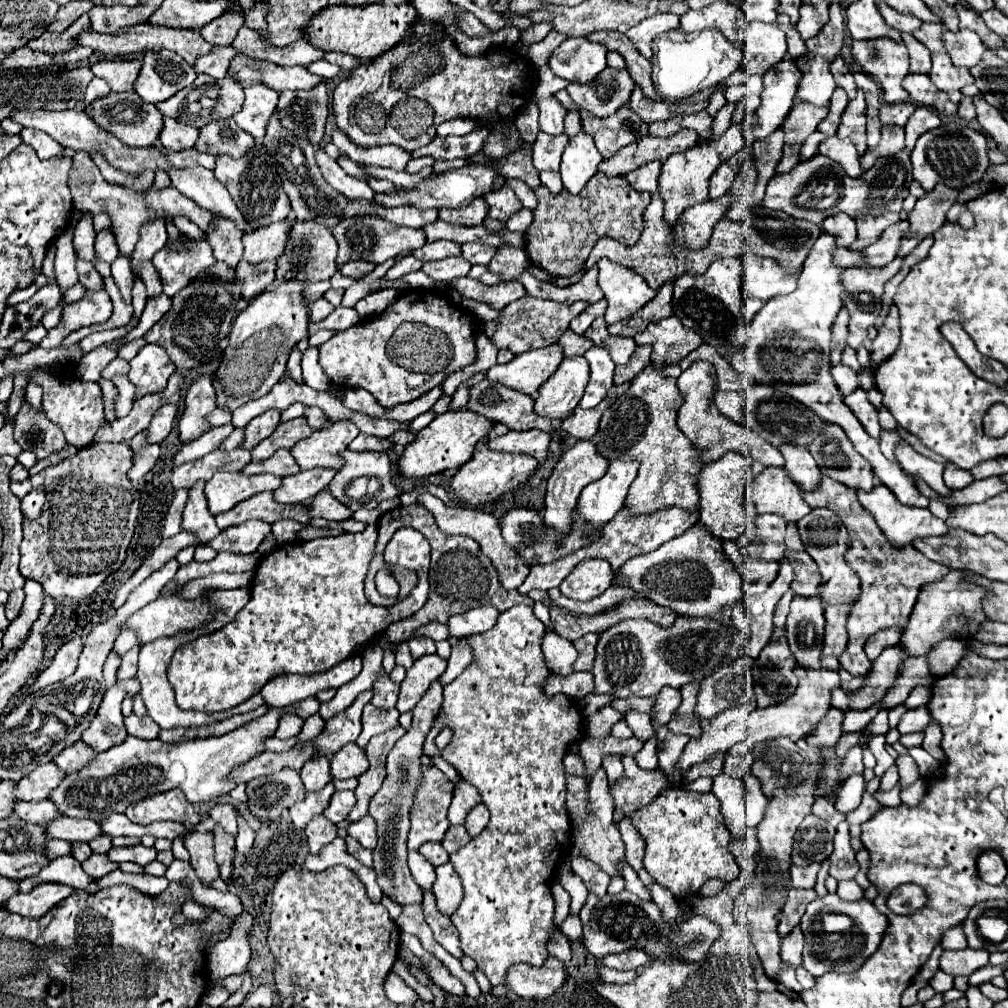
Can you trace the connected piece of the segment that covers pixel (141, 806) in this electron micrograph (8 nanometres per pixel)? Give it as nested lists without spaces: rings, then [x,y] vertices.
[[[179,788],[171,792],[161,792],[157,796],[147,796],[137,804],[129,804],[125,816],[131,822],[139,822],[139,824],[151,824],[159,820],[173,820],[173,822],[187,820],[191,824],[199,824],[201,820],[195,806],[185,800]]]

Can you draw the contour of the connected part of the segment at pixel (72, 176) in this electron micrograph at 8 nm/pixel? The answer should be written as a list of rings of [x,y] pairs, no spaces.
[[[77,152],[73,156],[73,166],[69,170],[69,190],[73,194],[73,206],[77,210],[83,212],[91,212],[91,214],[107,214],[113,222],[113,234],[115,234],[115,242],[119,248],[119,256],[129,258],[131,262],[131,254],[135,250],[135,244],[139,240],[139,228],[151,220],[151,216],[187,216],[191,218],[191,222],[195,222],[201,230],[209,230],[213,228],[213,216],[211,212],[207,212],[205,208],[199,208],[193,200],[187,200],[187,196],[183,196],[179,190],[175,188],[165,188],[165,190],[155,190],[151,188],[151,192],[147,192],[147,196],[135,196],[135,192],[127,192],[127,188],[119,188],[119,186],[111,186],[103,180],[99,168],[95,166],[95,162],[91,160],[91,156],[87,152]]]

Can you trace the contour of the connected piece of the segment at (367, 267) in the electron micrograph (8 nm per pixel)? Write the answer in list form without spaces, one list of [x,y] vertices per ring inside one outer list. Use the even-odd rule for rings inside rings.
[[[347,262],[347,264],[339,266],[339,272],[353,278],[353,280],[359,280],[365,274],[373,272],[373,268],[375,268],[375,264],[367,264],[367,262]]]

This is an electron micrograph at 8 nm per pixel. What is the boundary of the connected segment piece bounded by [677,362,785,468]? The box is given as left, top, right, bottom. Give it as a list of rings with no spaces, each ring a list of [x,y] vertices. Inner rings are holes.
[[[695,362],[691,368],[687,368],[677,378],[677,388],[683,396],[683,404],[677,410],[677,428],[691,440],[691,444],[697,450],[703,450],[703,456],[701,456],[703,464],[719,460],[729,450],[737,450],[745,458],[749,458],[753,462],[761,462],[763,466],[779,466],[779,468],[785,466],[785,458],[775,446],[767,444],[763,438],[759,438],[755,432],[747,430],[745,426],[739,426],[731,420],[727,420],[719,412],[709,412],[709,408],[713,404],[713,394],[717,390],[715,388],[715,370],[711,368],[711,364]]]

